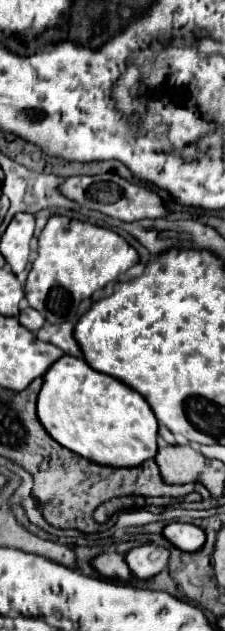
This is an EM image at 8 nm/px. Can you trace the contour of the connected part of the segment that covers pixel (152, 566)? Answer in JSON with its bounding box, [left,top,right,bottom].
[125,544,169,580]

